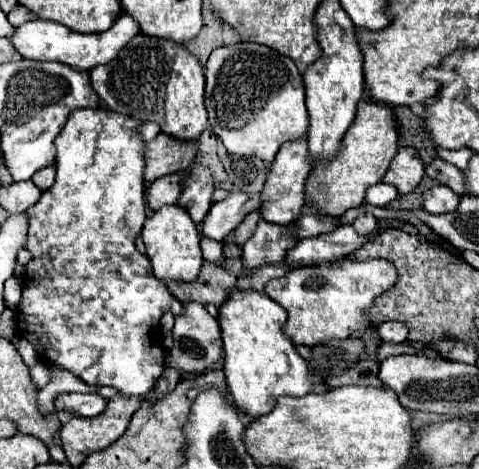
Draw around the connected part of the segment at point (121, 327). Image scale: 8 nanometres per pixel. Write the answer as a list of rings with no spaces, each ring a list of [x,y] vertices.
[[[76,109],[70,113],[66,125],[56,137],[56,181],[54,185],[42,193],[36,205],[32,205],[26,215],[28,215],[28,237],[26,237],[26,249],[32,255],[32,261],[24,267],[24,285],[22,285],[22,299],[16,311],[18,317],[18,335],[28,339],[36,353],[42,355],[44,361],[70,371],[74,377],[88,385],[112,385],[124,395],[146,395],[152,391],[156,379],[164,371],[164,349],[162,349],[162,335],[160,335],[160,317],[164,311],[170,311],[174,315],[180,315],[184,311],[184,305],[168,291],[164,281],[158,281],[152,271],[148,257],[136,251],[134,239],[140,235],[142,225],[146,221],[146,201],[144,201],[144,141],[138,137],[136,127],[140,123],[132,121],[126,115],[118,115],[108,109]]]

